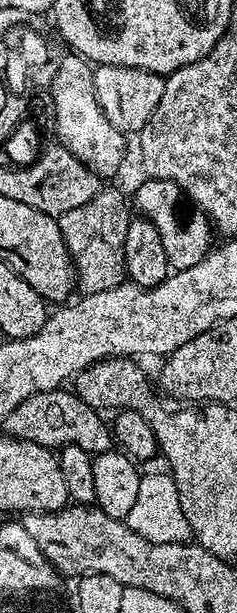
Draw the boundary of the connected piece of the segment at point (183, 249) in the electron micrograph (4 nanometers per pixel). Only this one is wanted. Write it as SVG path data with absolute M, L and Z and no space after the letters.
M152 177L147 180L137 187L136 201L134 197L134 205L139 216L158 227L159 234L162 235L162 245L166 247L168 264L173 270L194 267L202 258L208 256L210 246L213 244L211 241L214 233L210 228L209 218L196 211L193 212L194 215L189 221L184 221L183 215L180 214L180 201L182 202L180 188L173 181L166 179Z

